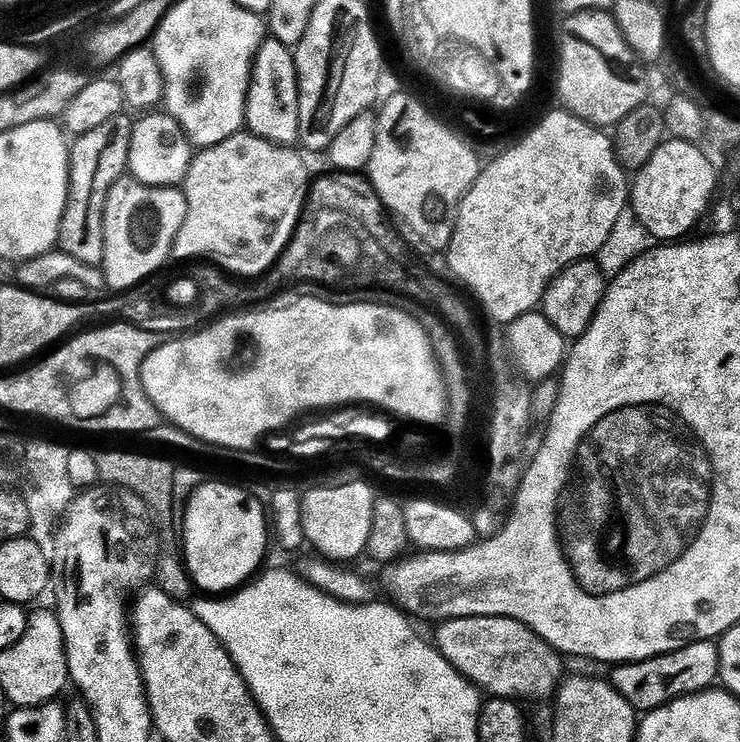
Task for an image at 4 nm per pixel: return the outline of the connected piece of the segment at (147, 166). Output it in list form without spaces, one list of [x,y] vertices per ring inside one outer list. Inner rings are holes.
[[[156,110],[144,114],[132,125],[130,138],[130,158],[126,161],[131,179],[142,182],[151,188],[175,188],[183,185],[186,174],[192,165],[194,145],[180,123],[163,111]]]

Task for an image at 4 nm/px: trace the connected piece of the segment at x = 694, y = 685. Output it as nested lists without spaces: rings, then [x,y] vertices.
[[[699,640],[697,644],[686,646],[668,656],[655,656],[649,660],[635,660],[633,664],[622,664],[611,669],[610,683],[631,702],[637,713],[647,714],[655,708],[663,708],[682,696],[693,696],[696,692],[707,692],[717,683],[719,674],[719,650],[710,640]]]

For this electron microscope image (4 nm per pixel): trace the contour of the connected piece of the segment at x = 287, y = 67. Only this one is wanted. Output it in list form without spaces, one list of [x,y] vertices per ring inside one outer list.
[[[265,39],[252,63],[252,81],[248,87],[248,101],[244,111],[247,131],[281,146],[295,145],[300,139],[299,80],[293,53],[293,49],[282,46],[282,42]]]

